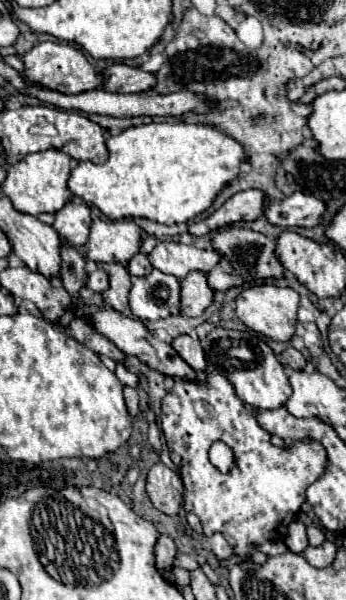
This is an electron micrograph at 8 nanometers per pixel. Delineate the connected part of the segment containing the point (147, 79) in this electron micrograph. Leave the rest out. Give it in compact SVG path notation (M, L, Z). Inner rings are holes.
M115 62L111 68L107 68L107 82L105 82L105 90L111 92L121 92L121 94L129 94L129 92L143 92L143 90L151 90L155 86L155 74L153 72L145 72L141 68L135 66L127 66L123 62Z

